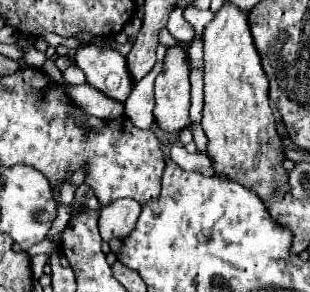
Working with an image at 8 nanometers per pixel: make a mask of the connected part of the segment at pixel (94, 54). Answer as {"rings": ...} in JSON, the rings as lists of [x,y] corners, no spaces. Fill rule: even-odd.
{"rings":[[[86,43],[78,47],[74,59],[94,89],[114,101],[126,101],[134,83],[126,69],[126,59],[118,51],[100,43]]]}

